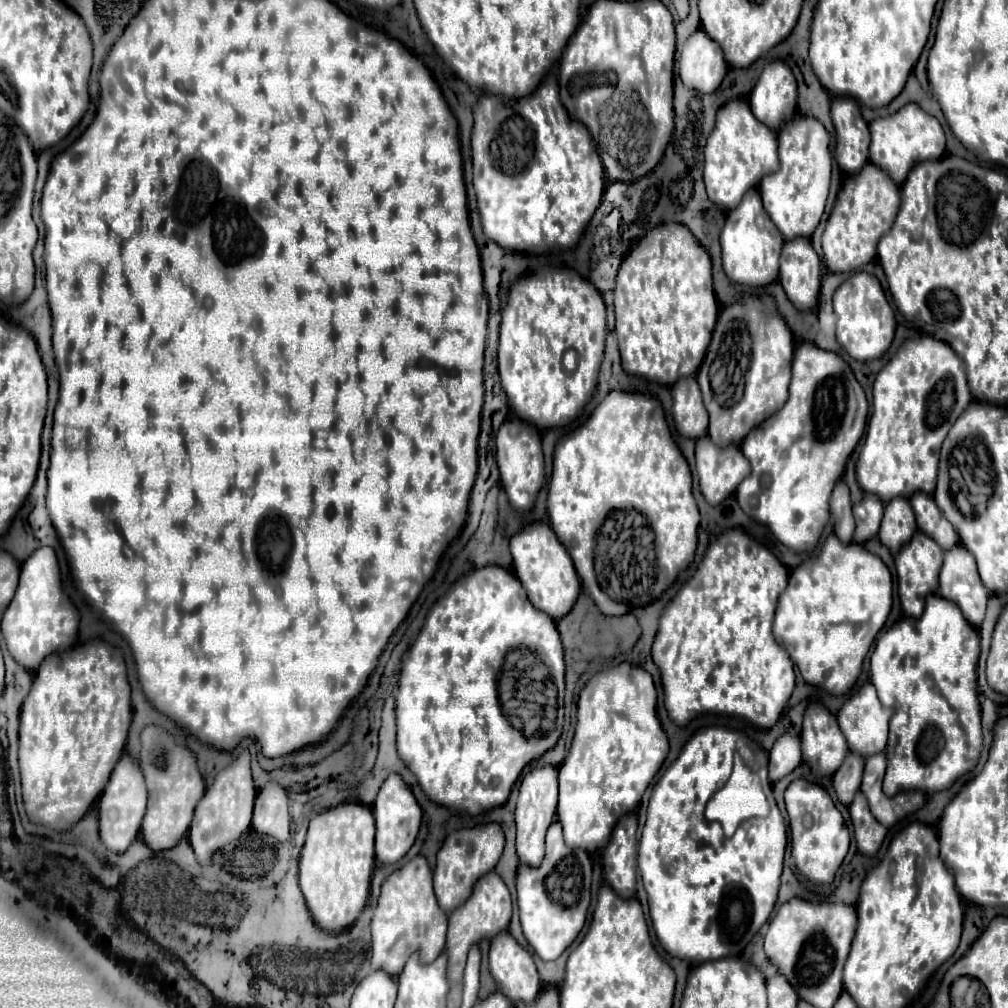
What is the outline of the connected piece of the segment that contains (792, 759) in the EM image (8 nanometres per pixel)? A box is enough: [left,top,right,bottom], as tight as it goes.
[769,735,801,783]

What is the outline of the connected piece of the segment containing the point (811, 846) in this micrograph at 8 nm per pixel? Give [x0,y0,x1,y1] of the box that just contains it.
[785,779,849,885]

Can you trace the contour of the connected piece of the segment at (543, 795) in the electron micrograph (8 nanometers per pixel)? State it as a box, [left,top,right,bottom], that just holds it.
[515,767,557,867]

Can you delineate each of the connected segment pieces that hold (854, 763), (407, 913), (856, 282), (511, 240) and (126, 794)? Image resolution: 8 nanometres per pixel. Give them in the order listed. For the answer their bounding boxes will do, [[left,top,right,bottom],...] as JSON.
[[833,753,865,807],[371,855,447,977],[833,273,895,361],[473,79,605,253],[97,753,147,853]]

